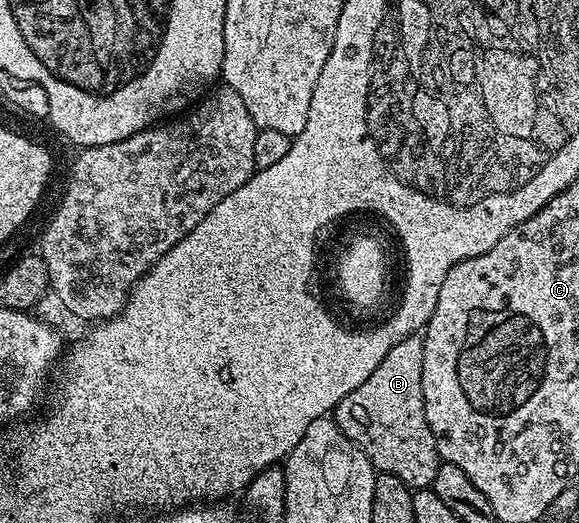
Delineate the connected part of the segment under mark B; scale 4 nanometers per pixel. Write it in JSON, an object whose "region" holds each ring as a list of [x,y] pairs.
{"region":[[[419,334],[398,341],[382,365],[354,393],[346,393],[334,412],[338,429],[366,453],[377,472],[398,477],[410,489],[431,488],[442,462],[434,433],[430,433],[426,421],[422,397],[423,352],[424,340]]]}

